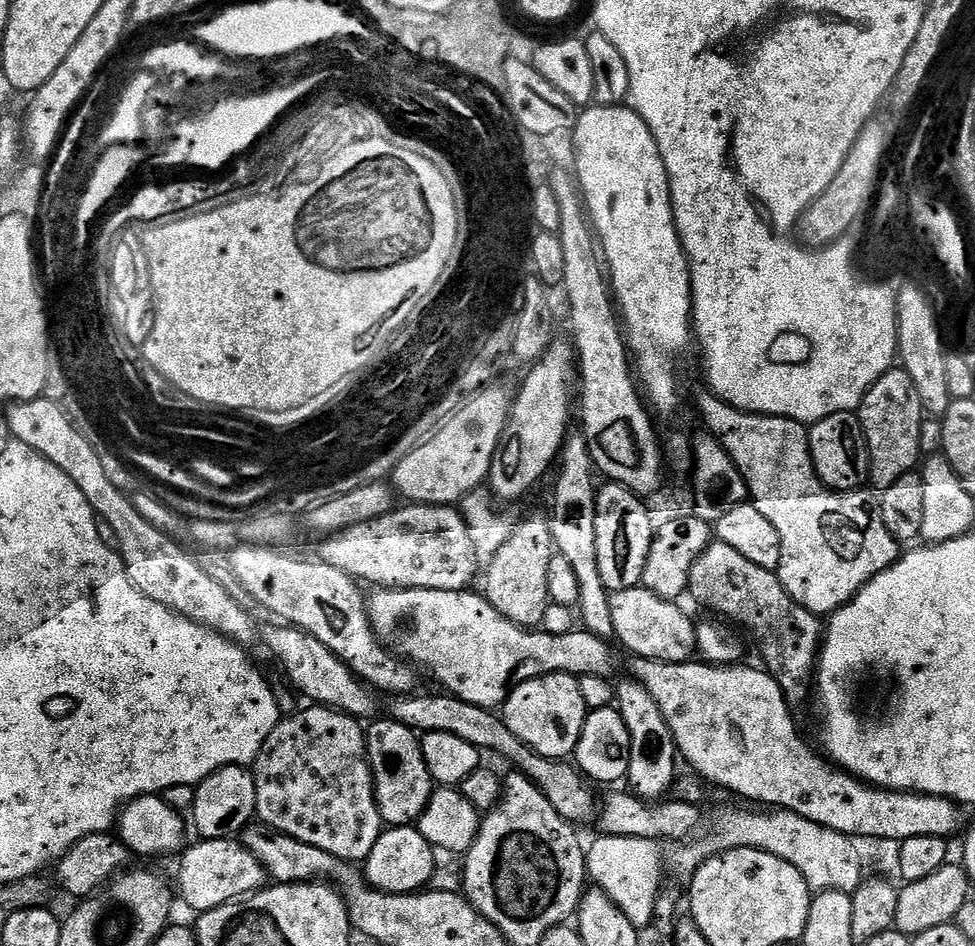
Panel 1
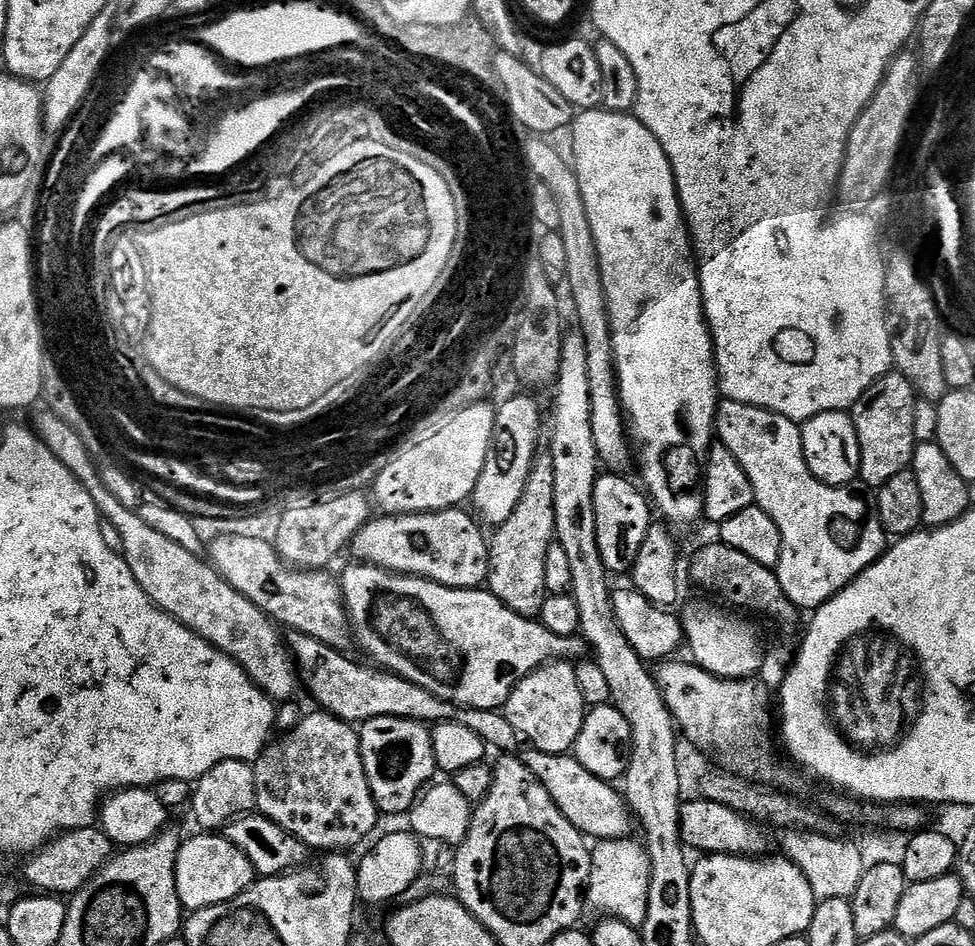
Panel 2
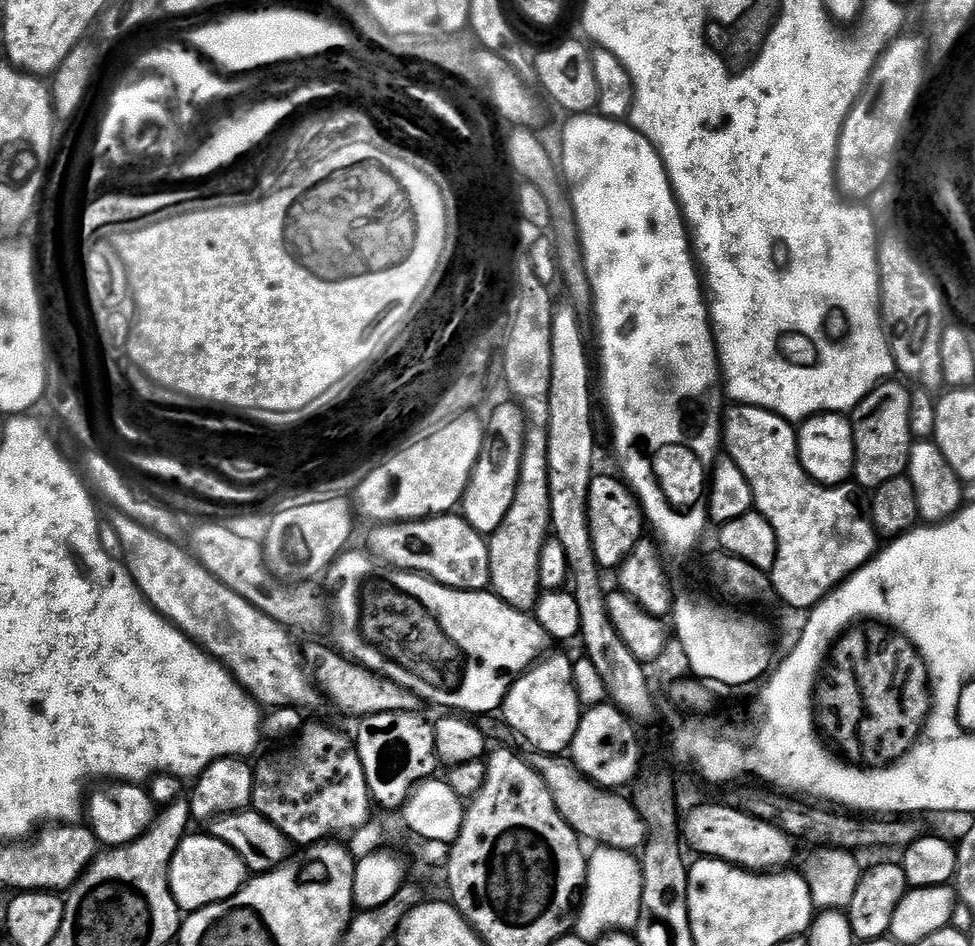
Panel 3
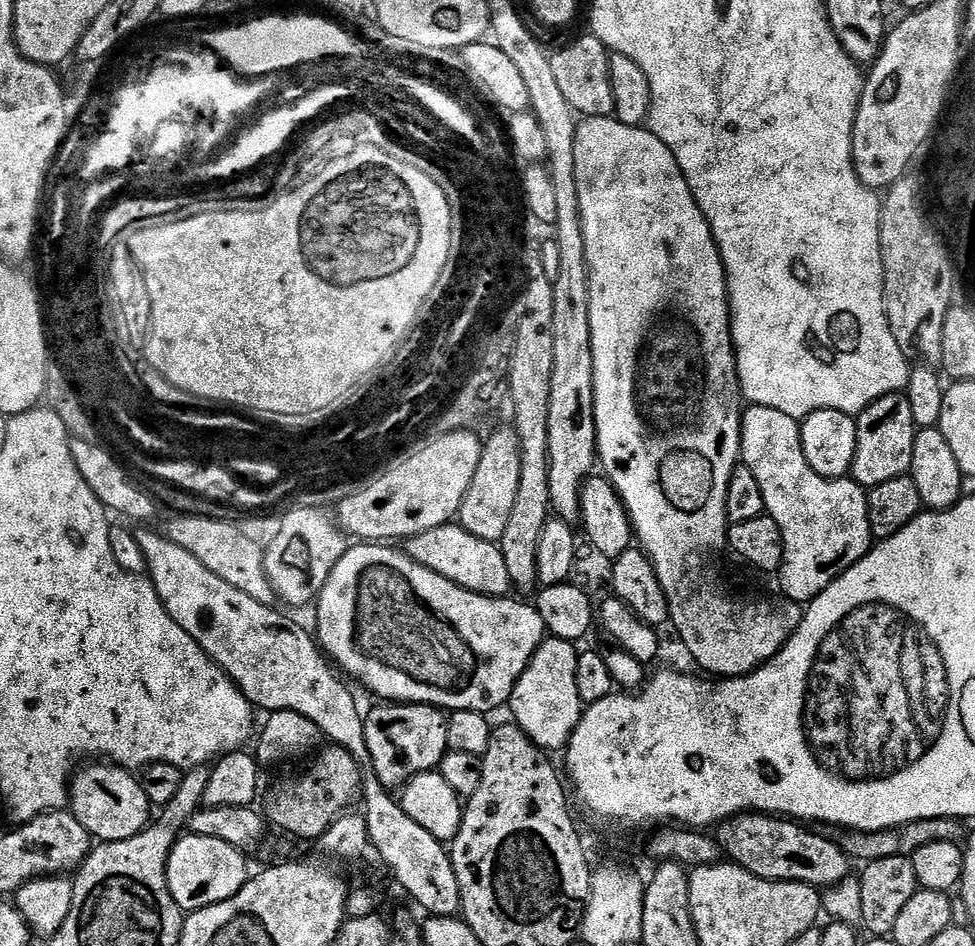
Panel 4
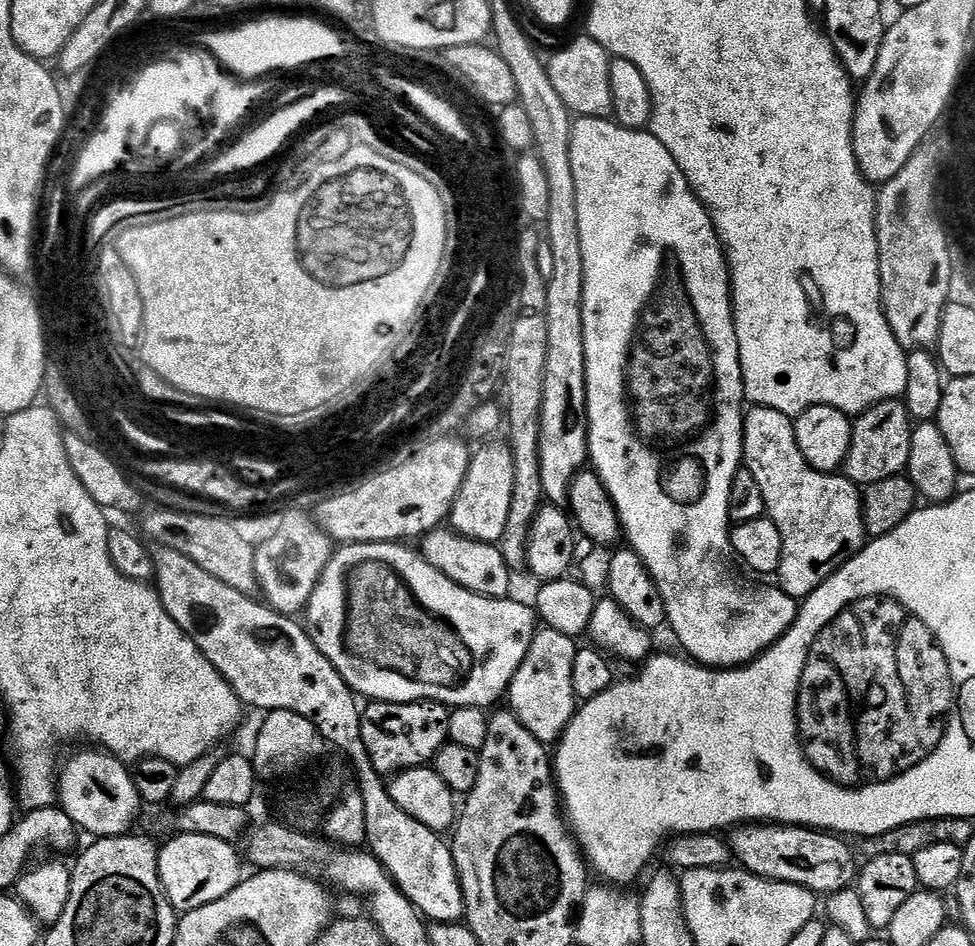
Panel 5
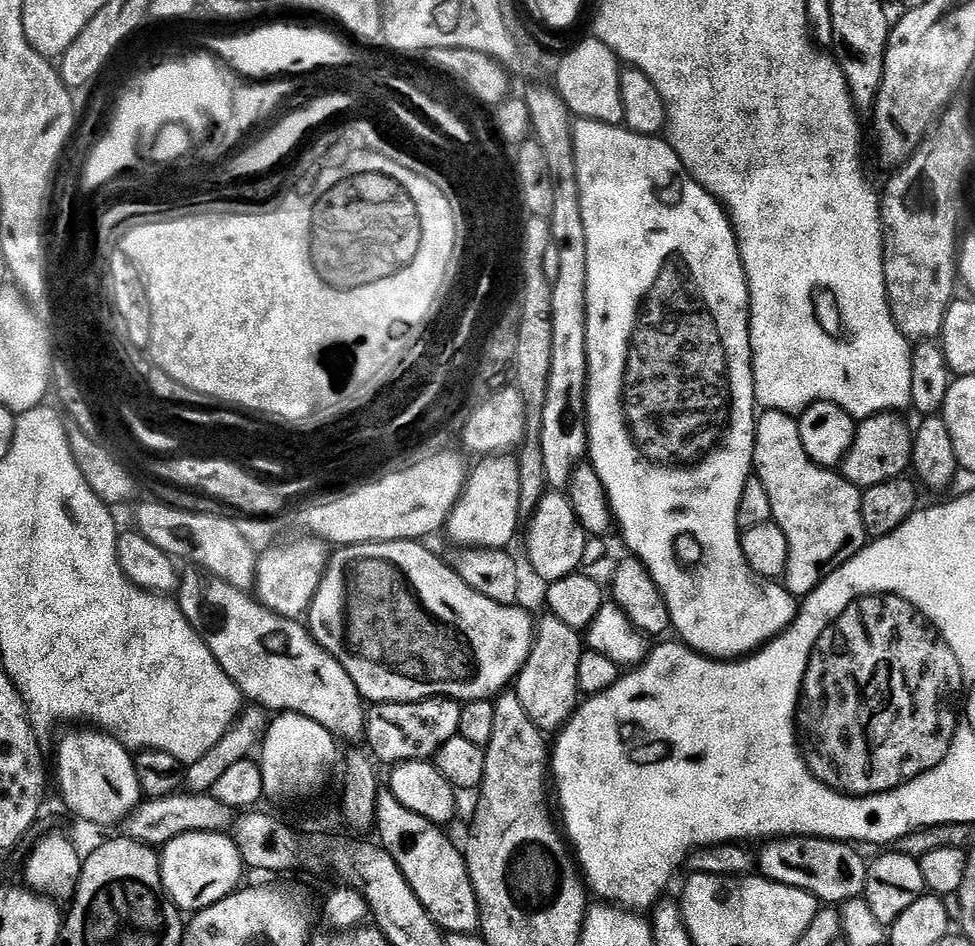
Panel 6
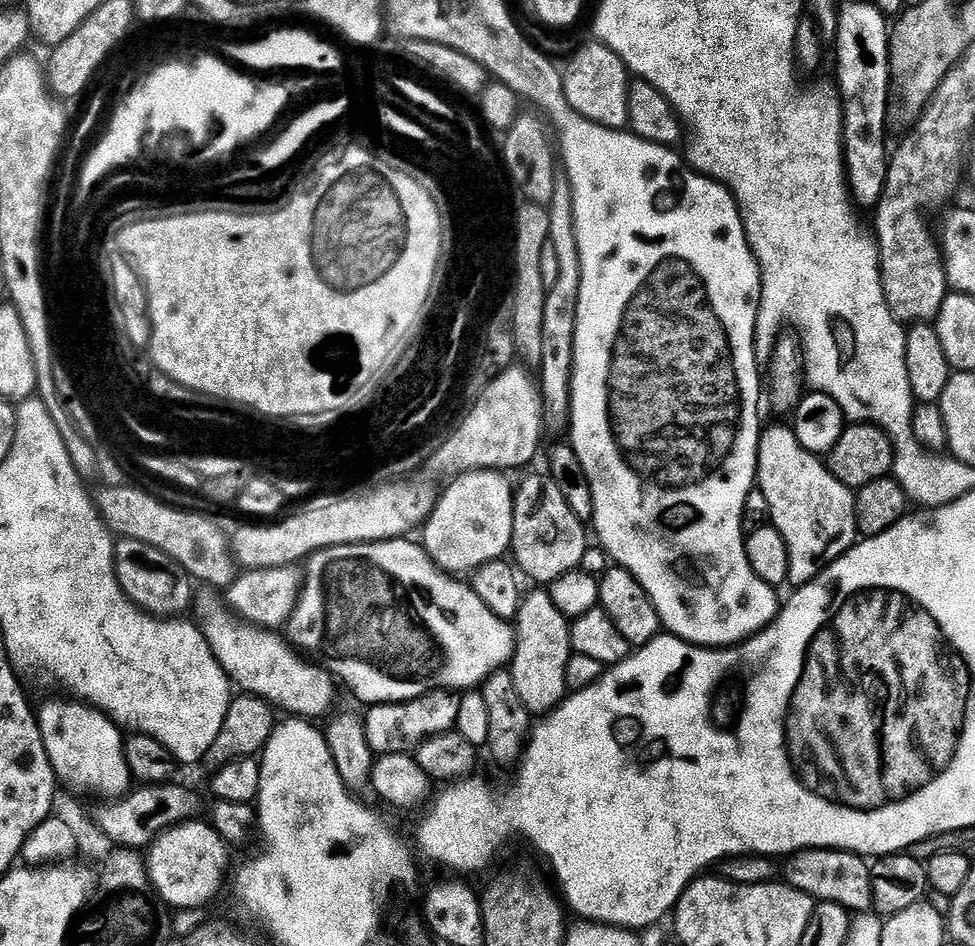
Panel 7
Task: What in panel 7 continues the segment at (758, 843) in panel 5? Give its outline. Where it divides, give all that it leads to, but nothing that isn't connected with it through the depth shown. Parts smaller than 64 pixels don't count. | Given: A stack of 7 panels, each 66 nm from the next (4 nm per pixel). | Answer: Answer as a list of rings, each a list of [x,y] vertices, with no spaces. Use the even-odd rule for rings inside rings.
[[[807,848],[804,852],[795,852],[783,861],[783,879],[791,888],[802,890],[816,902],[840,904],[853,913],[869,911],[872,903],[872,869],[869,861],[863,856],[855,856],[853,852],[838,852],[834,848]]]

